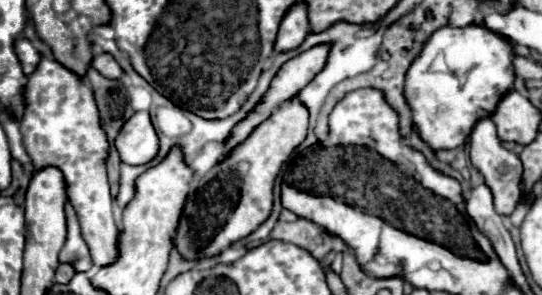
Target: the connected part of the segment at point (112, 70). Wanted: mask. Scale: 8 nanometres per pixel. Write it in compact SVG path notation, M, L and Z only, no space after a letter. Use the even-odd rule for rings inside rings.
M99 53L93 57L91 67L95 67L97 71L101 71L101 75L109 77L109 79L121 79L123 69L119 67L119 63L113 59L113 55L109 53Z

